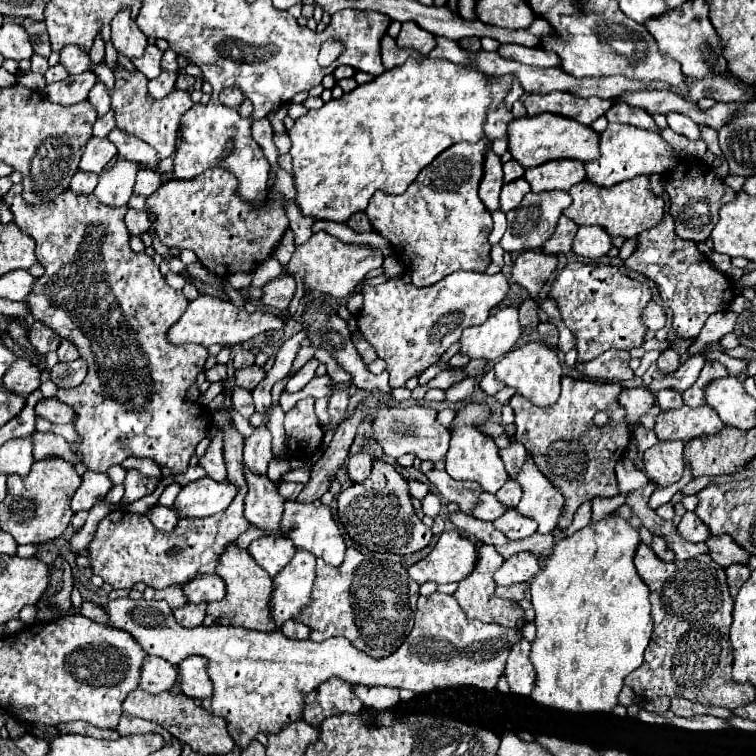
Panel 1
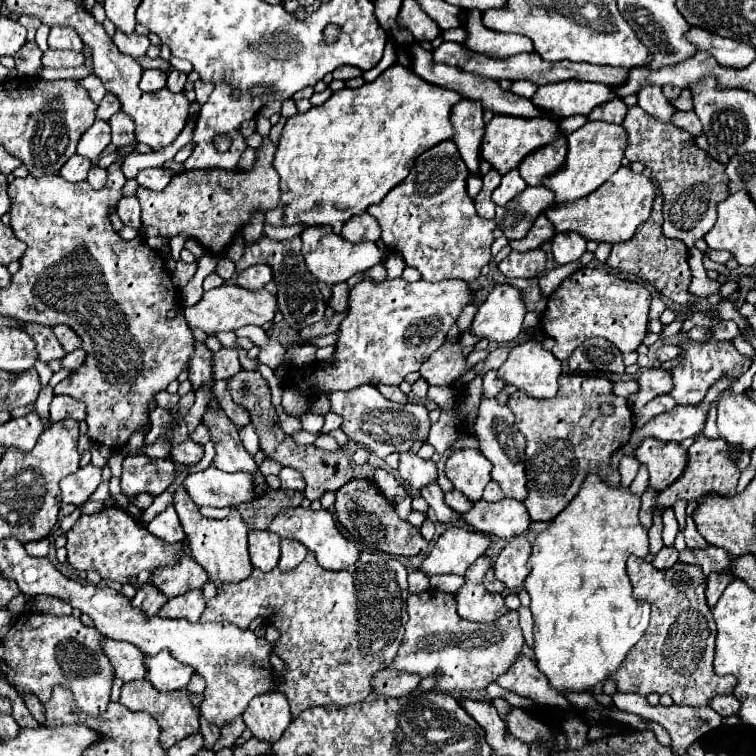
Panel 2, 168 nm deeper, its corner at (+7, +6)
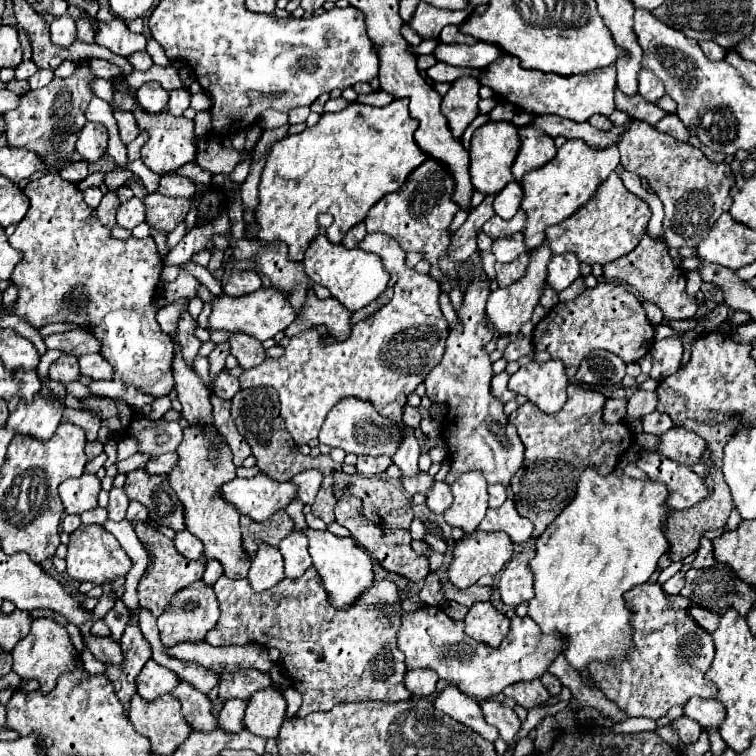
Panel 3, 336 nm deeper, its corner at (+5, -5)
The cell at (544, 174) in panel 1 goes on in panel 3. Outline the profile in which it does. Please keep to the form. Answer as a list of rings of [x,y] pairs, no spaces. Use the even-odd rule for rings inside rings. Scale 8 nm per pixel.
[[[525,126],[519,130],[519,136],[523,140],[523,146],[513,164],[513,176],[517,182],[521,182],[527,172],[537,170],[543,164],[547,164],[549,160],[553,160],[553,156],[557,154],[553,138],[537,128]]]

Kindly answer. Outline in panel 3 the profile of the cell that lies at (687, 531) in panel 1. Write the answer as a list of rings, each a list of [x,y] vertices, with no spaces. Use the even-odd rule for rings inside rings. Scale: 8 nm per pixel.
[[[701,538],[701,544],[697,548],[697,556],[693,560],[693,568],[709,568],[715,564],[715,558],[713,558],[713,546],[711,546],[711,540],[707,538]]]

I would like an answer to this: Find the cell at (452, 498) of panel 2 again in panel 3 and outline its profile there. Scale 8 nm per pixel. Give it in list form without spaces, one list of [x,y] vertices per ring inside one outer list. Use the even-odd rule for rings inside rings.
[[[435,482],[433,490],[427,494],[427,506],[431,512],[443,516],[443,512],[447,512],[453,504],[453,496],[451,496],[451,488],[445,482]]]

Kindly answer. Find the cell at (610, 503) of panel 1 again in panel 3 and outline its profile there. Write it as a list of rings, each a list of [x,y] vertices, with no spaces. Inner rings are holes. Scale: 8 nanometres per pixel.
[[[673,426],[669,432],[661,434],[659,438],[661,438],[659,452],[665,454],[667,458],[677,460],[687,466],[697,464],[707,446],[701,436],[697,436],[691,430],[685,430],[681,426]]]

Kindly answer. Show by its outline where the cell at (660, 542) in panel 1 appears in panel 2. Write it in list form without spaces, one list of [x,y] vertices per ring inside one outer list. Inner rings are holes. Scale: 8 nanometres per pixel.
[[[663,547],[655,559],[653,559],[653,567],[655,569],[671,569],[679,559],[679,553],[673,547]]]

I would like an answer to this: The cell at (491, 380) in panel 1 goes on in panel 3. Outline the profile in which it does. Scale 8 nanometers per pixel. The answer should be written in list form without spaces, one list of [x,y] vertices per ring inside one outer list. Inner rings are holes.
[[[501,372],[501,374],[493,376],[493,380],[491,380],[491,394],[493,394],[495,398],[499,398],[501,402],[509,402],[509,400],[515,398],[515,392],[511,392],[511,390],[507,388],[507,380],[509,380],[507,372]]]

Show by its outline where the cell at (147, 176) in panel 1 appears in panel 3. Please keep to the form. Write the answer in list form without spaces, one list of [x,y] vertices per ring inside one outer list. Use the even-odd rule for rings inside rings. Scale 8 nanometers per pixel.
[[[165,174],[159,180],[159,194],[163,196],[181,196],[181,198],[191,198],[195,194],[195,184],[189,178],[177,176],[177,174]]]

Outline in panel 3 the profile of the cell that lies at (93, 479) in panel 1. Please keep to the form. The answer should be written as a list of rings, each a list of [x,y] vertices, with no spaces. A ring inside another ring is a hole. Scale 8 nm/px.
[[[81,474],[81,478],[69,478],[59,486],[59,496],[67,514],[83,514],[97,508],[99,492],[101,480],[95,474]]]

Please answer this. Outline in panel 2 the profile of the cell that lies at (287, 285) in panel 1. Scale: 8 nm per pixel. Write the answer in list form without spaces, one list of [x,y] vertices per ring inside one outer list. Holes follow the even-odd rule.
[[[251,265],[247,267],[245,271],[237,273],[237,285],[239,287],[245,287],[245,289],[263,289],[265,283],[269,283],[273,277],[271,277],[271,269],[267,269],[267,265]]]

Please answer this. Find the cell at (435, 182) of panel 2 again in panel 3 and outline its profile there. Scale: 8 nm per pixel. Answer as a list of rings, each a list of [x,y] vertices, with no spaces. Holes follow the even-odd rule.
[[[429,158],[419,168],[413,170],[413,174],[407,178],[407,182],[401,186],[401,190],[381,198],[365,218],[367,232],[383,232],[391,236],[405,252],[421,252],[423,260],[431,264],[429,276],[437,280],[439,284],[455,284],[463,278],[473,276],[473,266],[469,262],[461,262],[457,272],[459,278],[451,278],[445,272],[441,272],[439,260],[447,258],[449,246],[451,246],[451,232],[449,226],[457,214],[459,206],[453,200],[453,176],[449,176],[445,164]]]

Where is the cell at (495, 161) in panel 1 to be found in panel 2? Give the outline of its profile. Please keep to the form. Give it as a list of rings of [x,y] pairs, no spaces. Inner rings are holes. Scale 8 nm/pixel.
[[[463,97],[451,107],[451,125],[455,127],[451,141],[457,145],[461,159],[465,161],[471,173],[479,175],[479,145],[485,125],[481,103]]]

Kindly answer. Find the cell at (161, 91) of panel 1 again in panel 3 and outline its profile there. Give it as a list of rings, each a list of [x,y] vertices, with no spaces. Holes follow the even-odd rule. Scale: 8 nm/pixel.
[[[147,82],[137,92],[137,102],[147,112],[159,112],[167,106],[169,92],[159,82]]]

